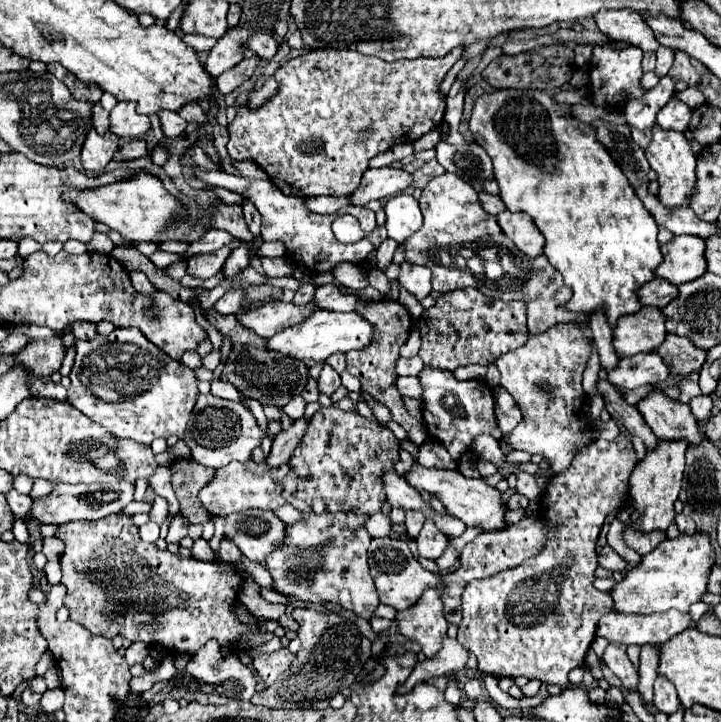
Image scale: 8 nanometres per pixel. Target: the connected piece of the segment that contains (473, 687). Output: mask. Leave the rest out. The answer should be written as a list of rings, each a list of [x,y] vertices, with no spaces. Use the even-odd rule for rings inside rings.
[[[478,677],[468,679],[468,681],[466,681],[466,685],[464,685],[464,691],[466,691],[466,695],[468,695],[468,697],[472,697],[472,699],[480,697],[480,693],[482,693],[482,681],[480,681]]]

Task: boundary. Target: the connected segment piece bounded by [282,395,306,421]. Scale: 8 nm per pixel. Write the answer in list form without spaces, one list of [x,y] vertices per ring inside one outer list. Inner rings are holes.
[[[298,395],[298,397],[294,397],[282,411],[284,411],[284,415],[288,415],[290,419],[300,419],[300,417],[304,417],[304,407],[306,407],[306,401]]]

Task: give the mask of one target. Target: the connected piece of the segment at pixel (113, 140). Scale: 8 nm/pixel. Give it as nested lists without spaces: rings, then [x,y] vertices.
[[[90,129],[86,133],[84,145],[82,145],[82,153],[80,153],[80,161],[86,173],[102,173],[104,167],[112,161],[112,155],[118,151],[118,137],[114,133],[106,133],[106,135],[98,135],[94,129]]]

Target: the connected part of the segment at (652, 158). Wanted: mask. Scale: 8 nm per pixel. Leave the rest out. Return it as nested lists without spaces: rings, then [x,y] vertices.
[[[656,123],[652,127],[652,141],[646,147],[646,159],[650,167],[658,173],[658,183],[660,191],[658,197],[666,207],[680,207],[680,205],[690,205],[692,191],[696,187],[696,155],[690,151],[688,139],[684,133],[678,131],[666,131],[660,129]]]

